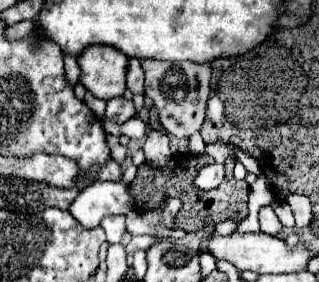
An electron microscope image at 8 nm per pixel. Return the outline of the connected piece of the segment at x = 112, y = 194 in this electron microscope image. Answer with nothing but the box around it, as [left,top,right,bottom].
[68,182,132,228]

